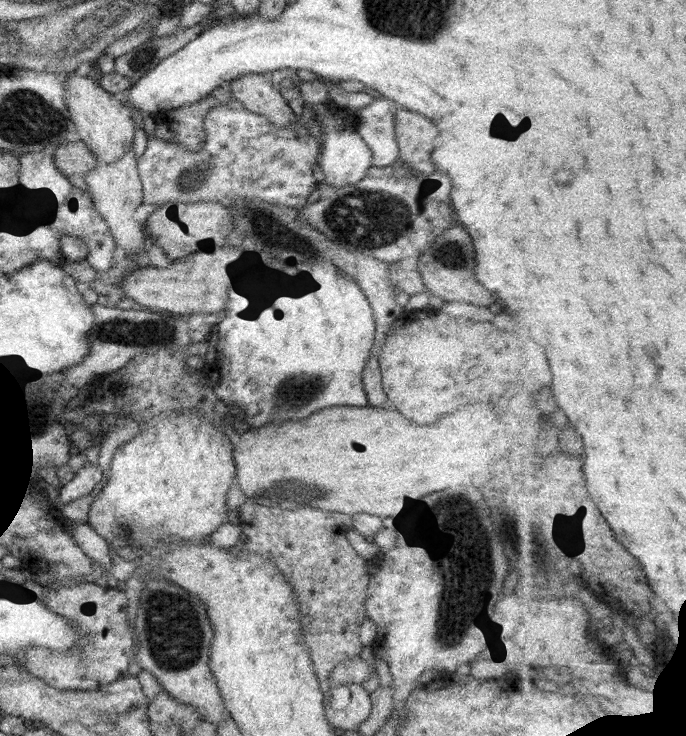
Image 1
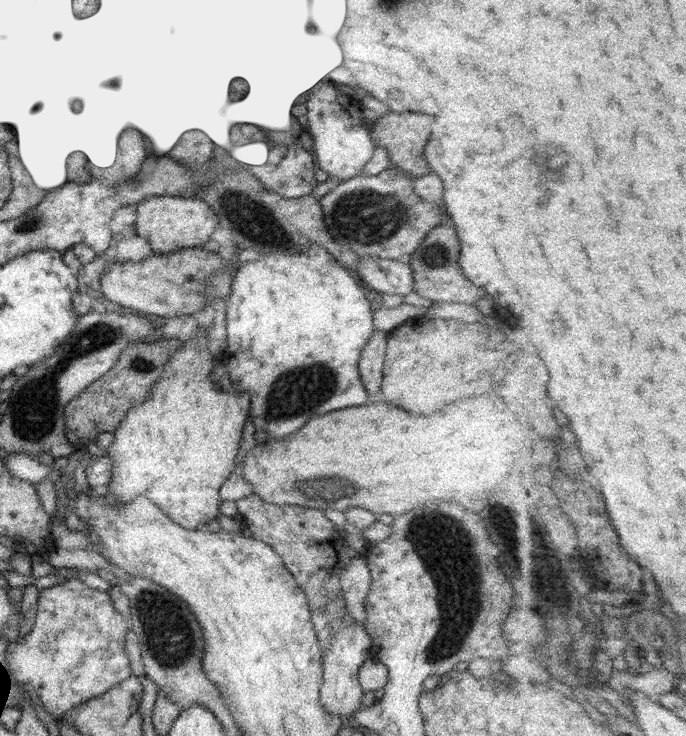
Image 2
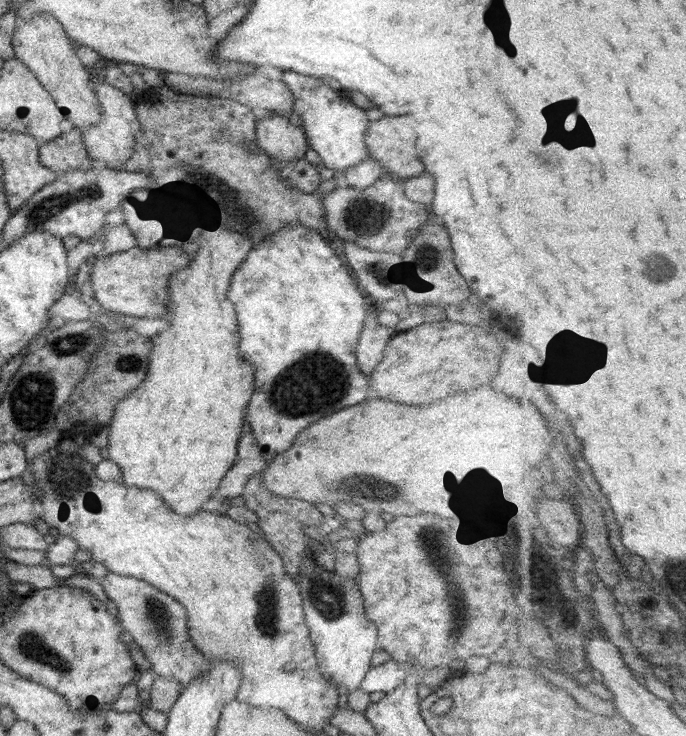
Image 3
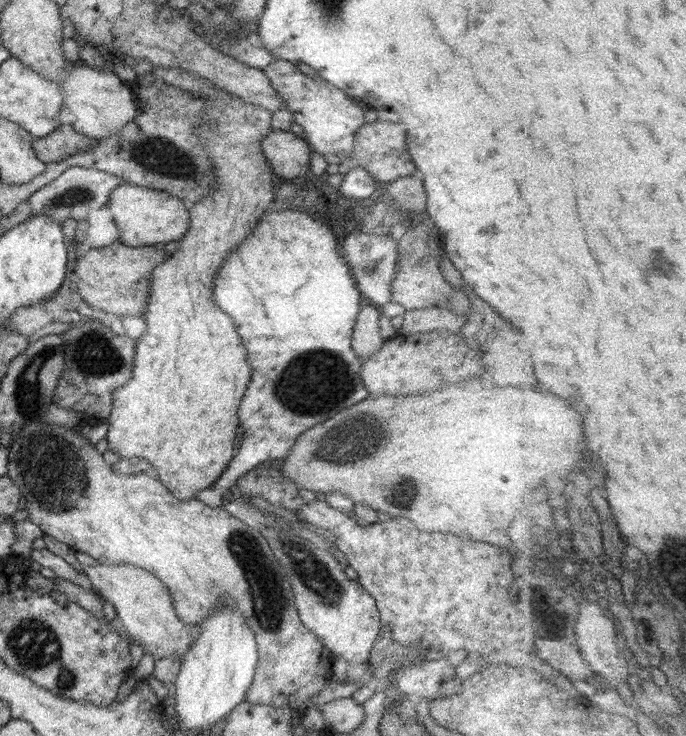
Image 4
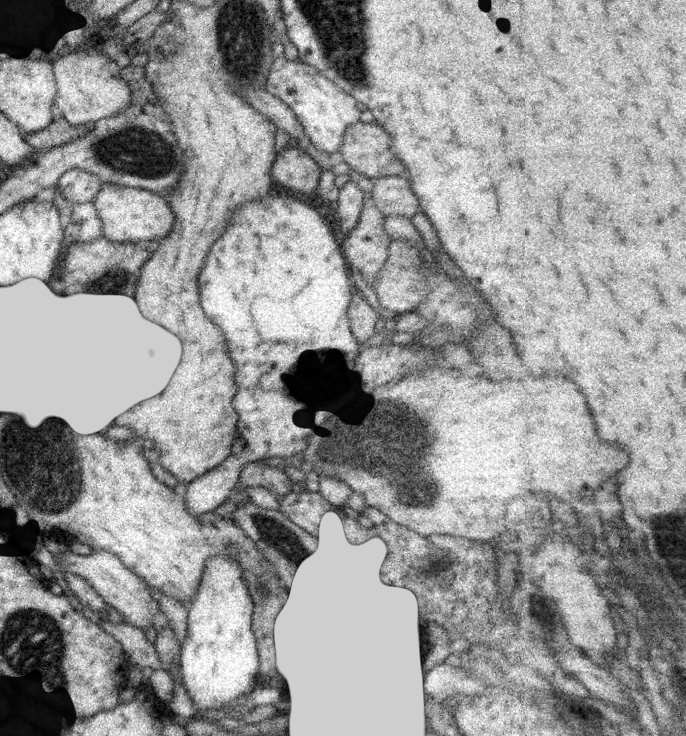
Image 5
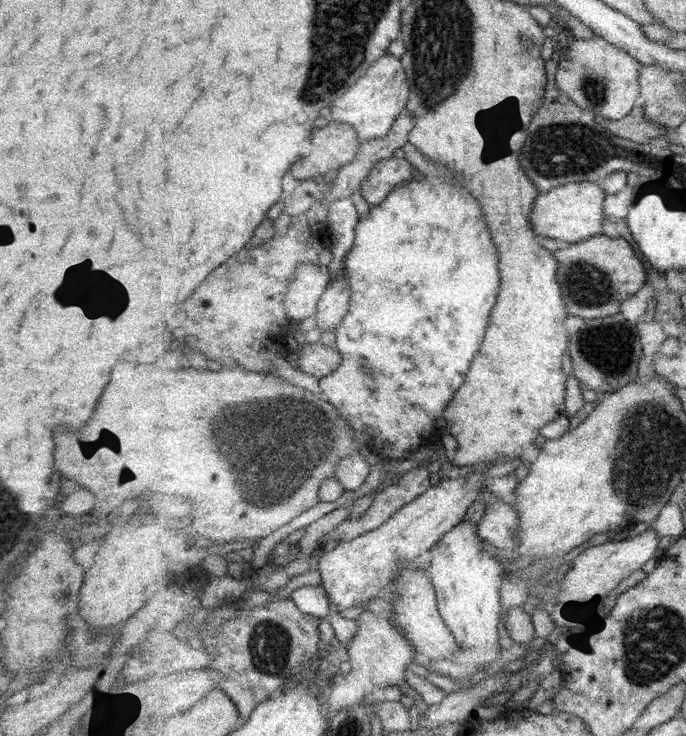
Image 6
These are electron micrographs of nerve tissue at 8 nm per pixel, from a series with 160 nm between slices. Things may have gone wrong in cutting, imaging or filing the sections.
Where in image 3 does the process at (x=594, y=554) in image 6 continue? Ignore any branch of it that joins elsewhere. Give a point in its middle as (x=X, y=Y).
(x=158, y=624)

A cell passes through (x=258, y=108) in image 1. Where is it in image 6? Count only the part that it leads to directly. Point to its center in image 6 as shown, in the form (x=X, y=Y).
(x=388, y=174)

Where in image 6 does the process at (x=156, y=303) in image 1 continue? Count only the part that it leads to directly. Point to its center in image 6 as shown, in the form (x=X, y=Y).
(x=594, y=276)

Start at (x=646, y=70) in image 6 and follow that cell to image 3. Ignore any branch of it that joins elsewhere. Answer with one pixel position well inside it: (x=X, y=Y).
(x=14, y=100)

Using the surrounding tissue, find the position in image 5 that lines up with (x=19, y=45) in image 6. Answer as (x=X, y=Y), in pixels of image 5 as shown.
(x=666, y=45)

